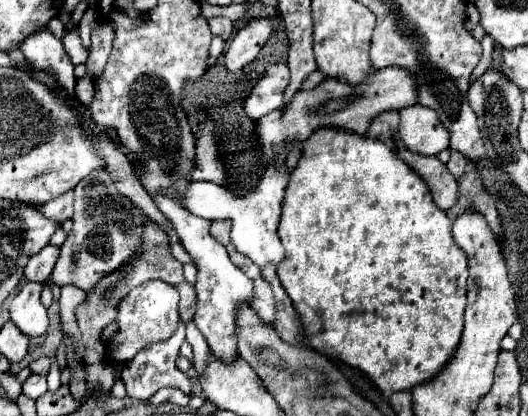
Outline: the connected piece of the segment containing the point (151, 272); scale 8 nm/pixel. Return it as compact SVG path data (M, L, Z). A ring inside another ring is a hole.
M144 217L144 237L142 237L142 253L138 253L136 257L132 257L132 261L124 263L124 267L104 275L100 279L98 285L94 285L90 291L86 291L86 301L80 303L76 307L76 321L78 327L82 331L82 339L84 339L84 363L86 365L94 365L94 363L102 363L104 355L106 355L106 347L100 341L100 333L102 329L116 321L116 305L120 305L120 301L138 285L150 281L150 279L160 279L166 281L170 285L174 285L180 293L180 319L184 321L184 325L188 325L194 319L196 313L196 295L194 295L194 287L184 279L182 275L182 263L176 261L168 249L168 235L164 233L164 229L160 229L160 225L148 217Z

